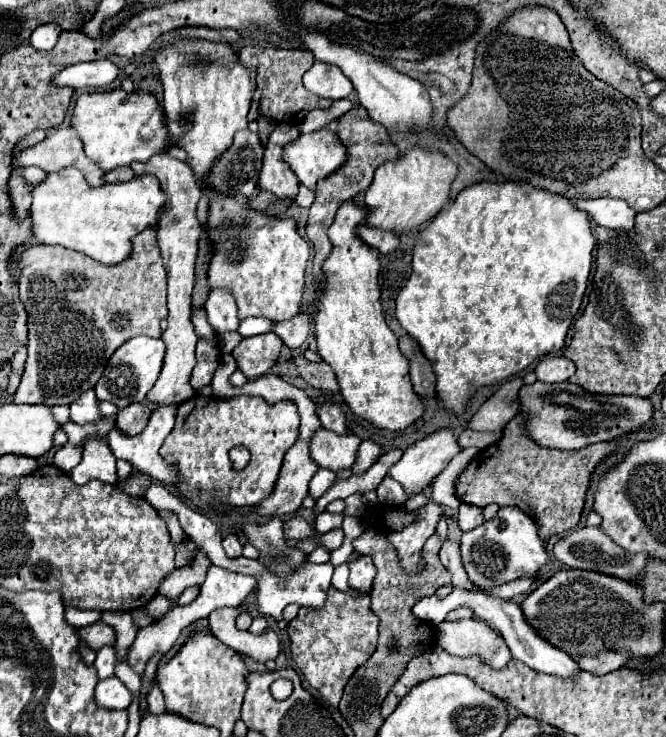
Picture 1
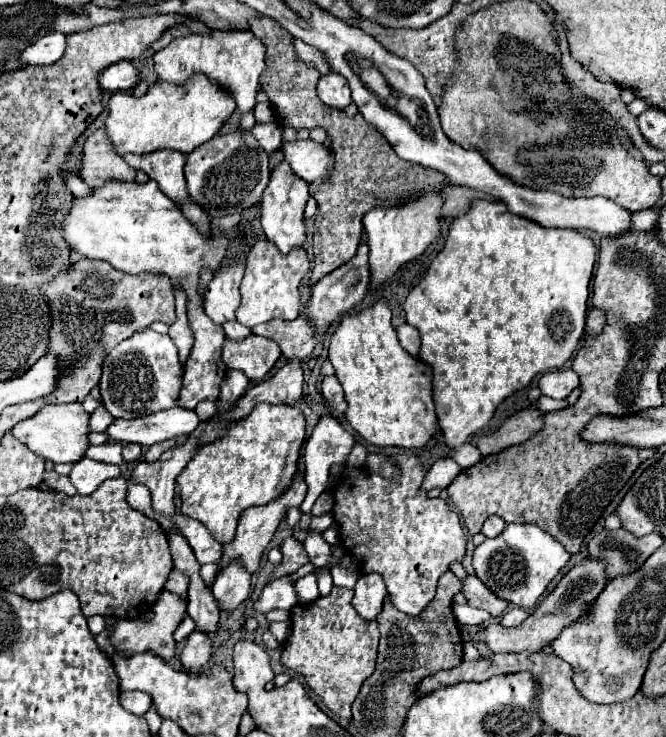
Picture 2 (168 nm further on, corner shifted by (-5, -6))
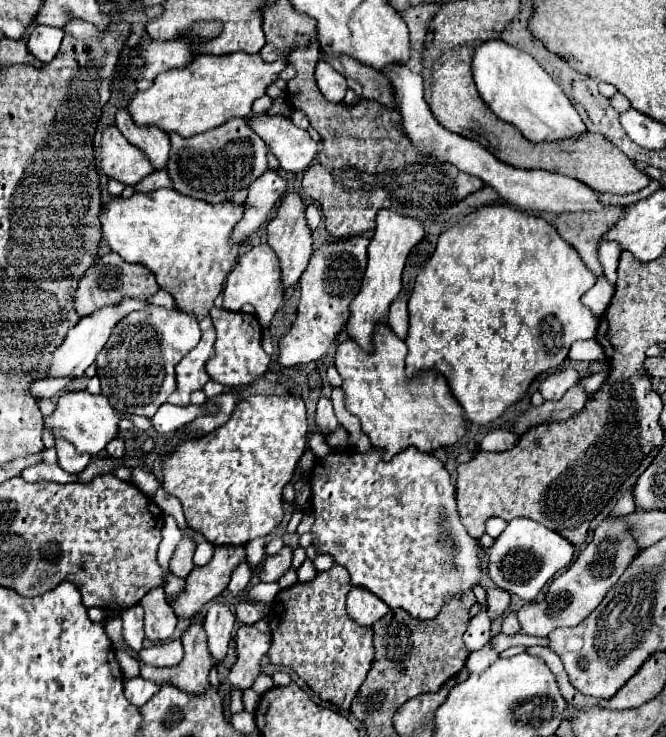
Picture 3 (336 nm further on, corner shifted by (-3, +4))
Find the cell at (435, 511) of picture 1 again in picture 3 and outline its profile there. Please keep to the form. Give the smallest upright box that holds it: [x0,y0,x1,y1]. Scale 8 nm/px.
[311,448,483,620]

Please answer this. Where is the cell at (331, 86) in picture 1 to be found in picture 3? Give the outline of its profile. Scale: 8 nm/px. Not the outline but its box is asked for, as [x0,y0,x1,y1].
[315,58,347,102]

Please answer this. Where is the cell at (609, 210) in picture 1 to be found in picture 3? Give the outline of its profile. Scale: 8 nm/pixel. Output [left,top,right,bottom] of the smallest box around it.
[385,64,603,214]

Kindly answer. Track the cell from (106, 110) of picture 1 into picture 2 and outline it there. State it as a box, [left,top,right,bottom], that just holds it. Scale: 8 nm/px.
[105,76,233,156]

